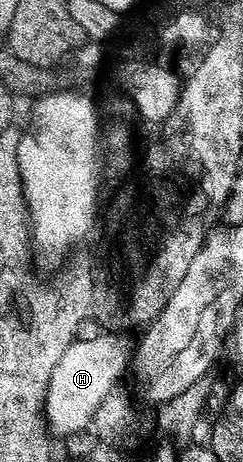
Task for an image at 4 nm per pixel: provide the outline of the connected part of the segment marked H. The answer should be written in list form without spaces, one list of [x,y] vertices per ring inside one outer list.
[[[118,332],[99,334],[69,343],[51,371],[43,408],[45,423],[51,435],[53,433],[64,438],[80,434],[92,422],[92,415],[98,405],[114,392],[113,387],[124,371],[126,374],[130,368],[135,350],[132,338]]]

